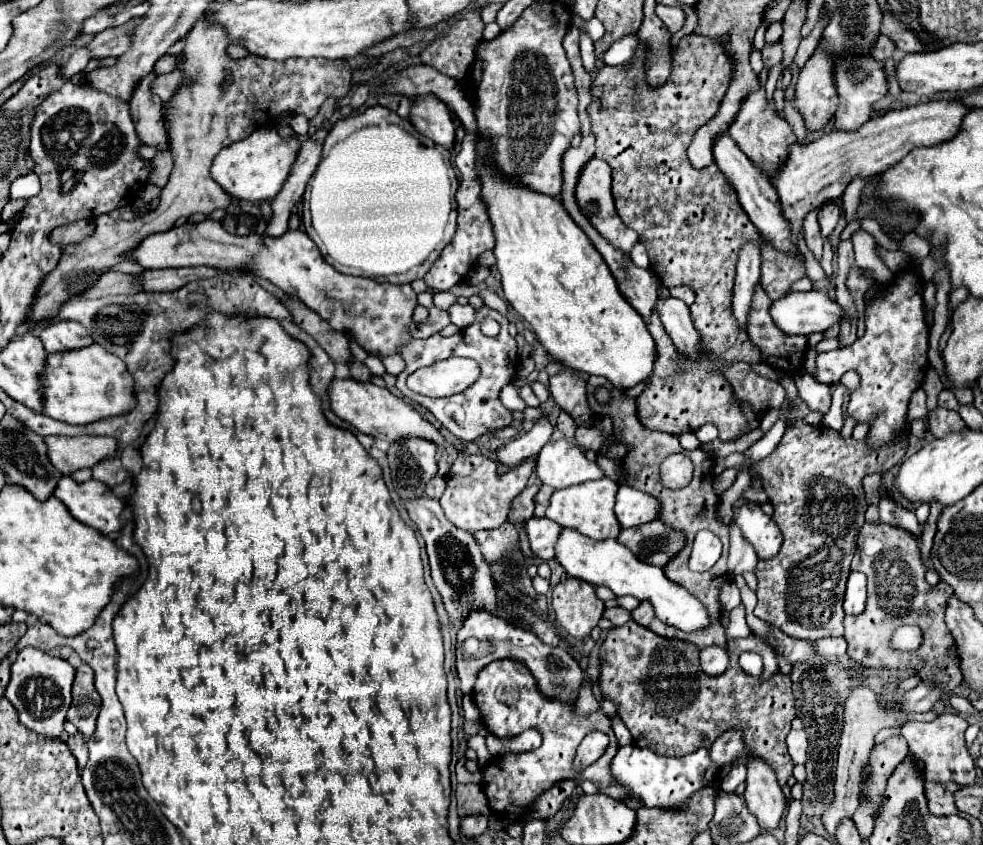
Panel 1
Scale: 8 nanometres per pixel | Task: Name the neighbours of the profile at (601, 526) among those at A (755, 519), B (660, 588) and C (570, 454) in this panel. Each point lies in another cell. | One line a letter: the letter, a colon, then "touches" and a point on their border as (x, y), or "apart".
A: apart
B: touches (586, 535)
C: touches (579, 483)

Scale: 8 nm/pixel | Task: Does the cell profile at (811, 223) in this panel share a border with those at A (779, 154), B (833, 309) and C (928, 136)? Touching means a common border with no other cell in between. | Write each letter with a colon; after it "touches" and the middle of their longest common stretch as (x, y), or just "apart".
A: apart
B: apart
C: touches (806, 215)

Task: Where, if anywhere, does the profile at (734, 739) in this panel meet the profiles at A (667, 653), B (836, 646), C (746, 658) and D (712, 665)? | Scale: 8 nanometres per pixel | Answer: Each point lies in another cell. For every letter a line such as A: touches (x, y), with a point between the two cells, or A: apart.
A: touches (743, 737)
B: apart
C: apart
D: apart

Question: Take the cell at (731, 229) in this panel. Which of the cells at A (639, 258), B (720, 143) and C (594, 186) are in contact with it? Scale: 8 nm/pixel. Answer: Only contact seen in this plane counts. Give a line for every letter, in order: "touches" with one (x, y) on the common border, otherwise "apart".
A: touches (646, 252)
B: touches (742, 206)
C: touches (614, 199)

